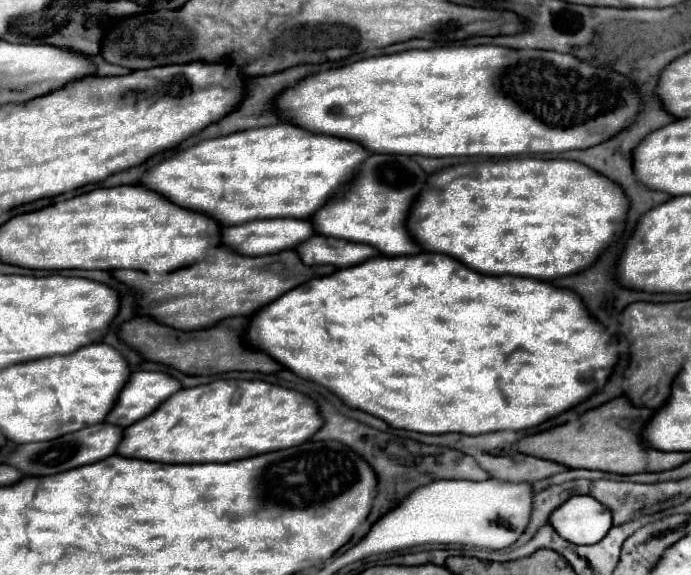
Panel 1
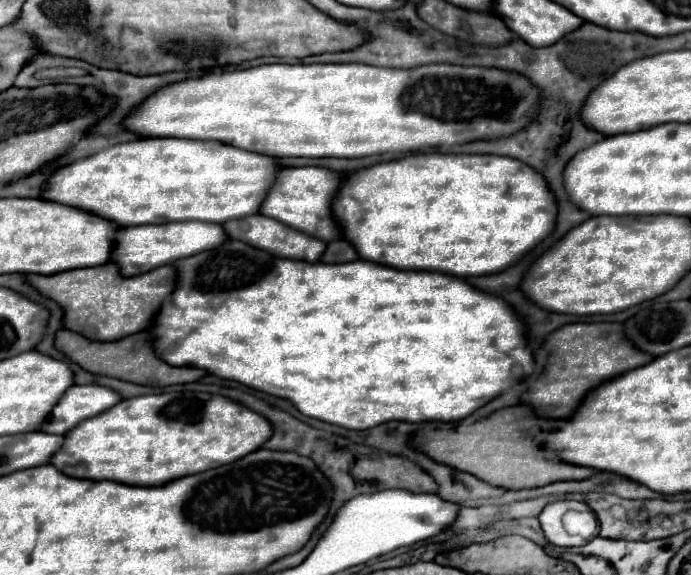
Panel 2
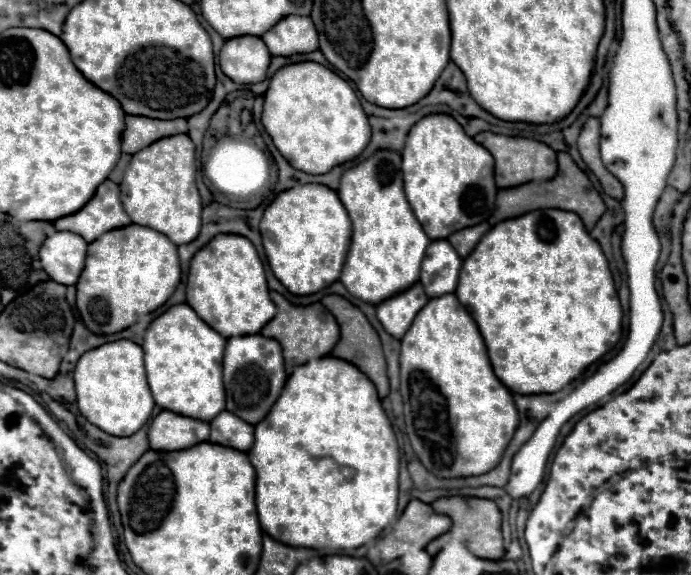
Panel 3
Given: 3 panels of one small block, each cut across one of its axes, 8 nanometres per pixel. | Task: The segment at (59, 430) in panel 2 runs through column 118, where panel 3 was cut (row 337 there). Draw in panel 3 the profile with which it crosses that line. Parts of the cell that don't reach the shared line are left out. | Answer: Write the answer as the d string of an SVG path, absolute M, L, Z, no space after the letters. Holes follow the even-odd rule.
M418 282L414 284L414 288L406 288L406 292L398 292L398 296L392 296L392 300L378 304L376 314L384 330L400 340L410 328L418 310L426 302L428 302L428 296L426 292L422 292L422 284Z

